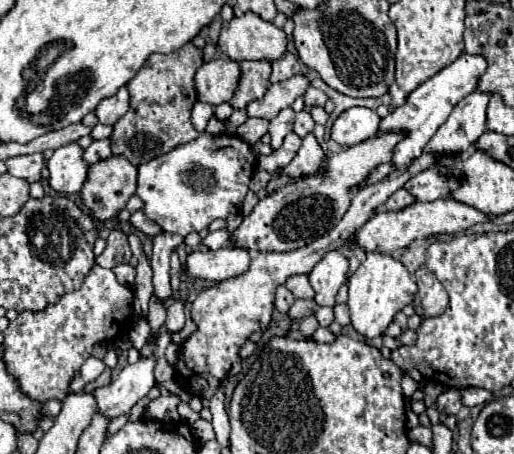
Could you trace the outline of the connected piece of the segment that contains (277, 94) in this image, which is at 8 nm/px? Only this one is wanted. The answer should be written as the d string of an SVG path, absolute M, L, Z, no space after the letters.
M295 75L287 81L281 83L273 83L265 97L251 101L245 109L247 117L259 117L259 119L267 119L271 121L273 117L277 117L279 111L283 111L285 107L289 107L299 95L305 93L305 89L309 87L309 81L305 75Z

